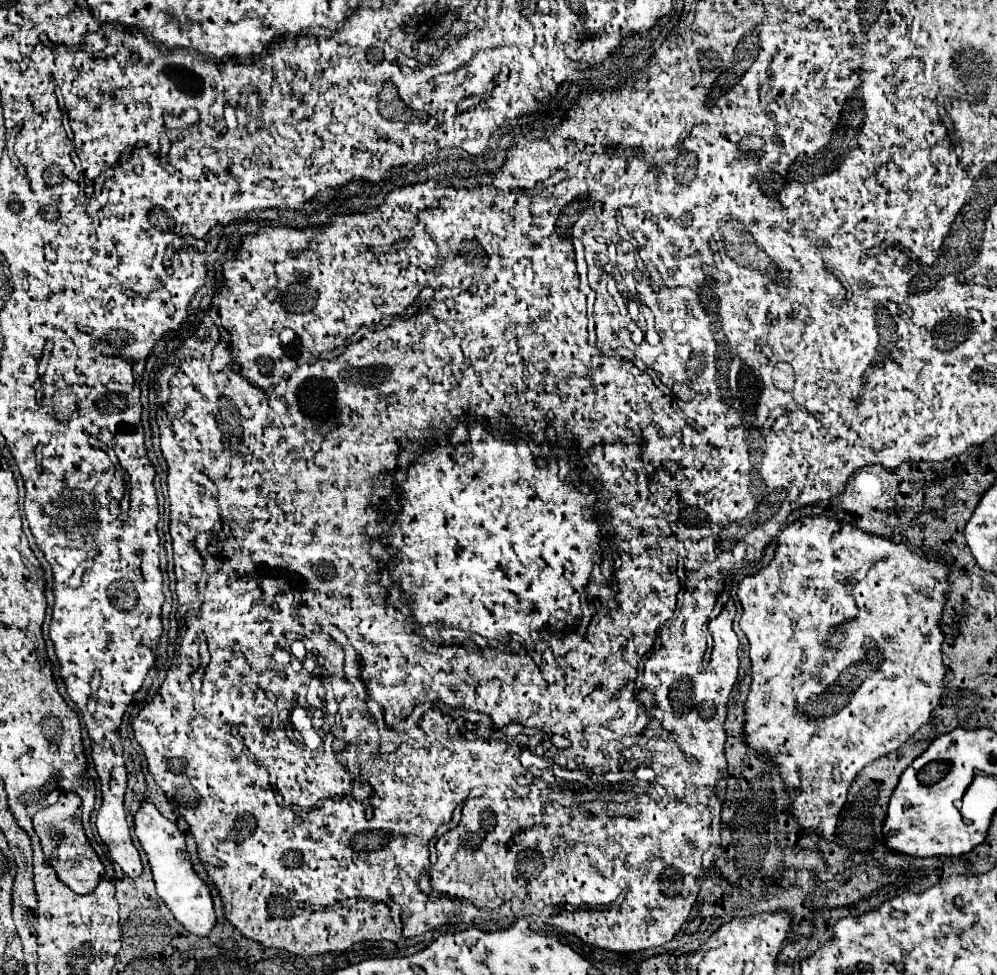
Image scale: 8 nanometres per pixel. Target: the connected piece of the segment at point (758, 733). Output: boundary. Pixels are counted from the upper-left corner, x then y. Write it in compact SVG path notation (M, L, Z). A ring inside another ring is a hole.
M805 517L791 523L787 529L781 531L781 543L777 547L775 559L769 567L761 569L757 575L747 577L739 583L737 597L743 607L741 615L741 629L749 639L749 657L751 657L751 675L753 683L749 687L749 695L745 701L745 721L743 721L743 735L747 747L755 749L761 755L769 755L769 759L779 767L779 775L785 781L785 791L791 799L789 813L795 817L801 831L813 831L821 835L825 841L835 839L835 829L839 821L839 813L847 799L847 789L853 783L855 775L869 765L871 761L895 751L901 747L921 725L929 721L931 711L939 705L939 699L945 691L943 675L945 667L941 661L941 629L939 617L945 603L947 593L947 579L943 577L945 563L931 555L927 547L913 551L909 545L897 545L889 539L879 535L867 535L857 531L851 525L837 525L829 517Z

